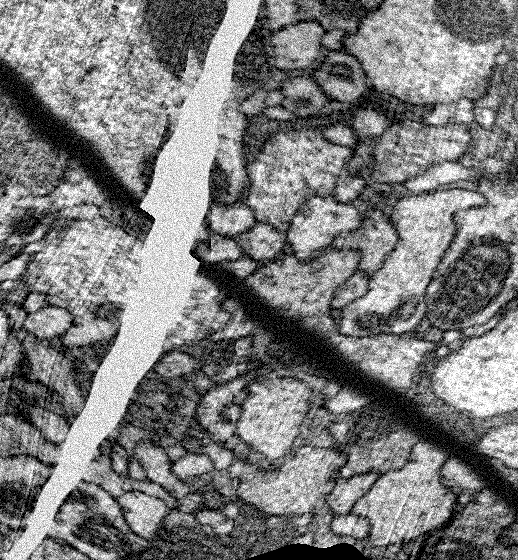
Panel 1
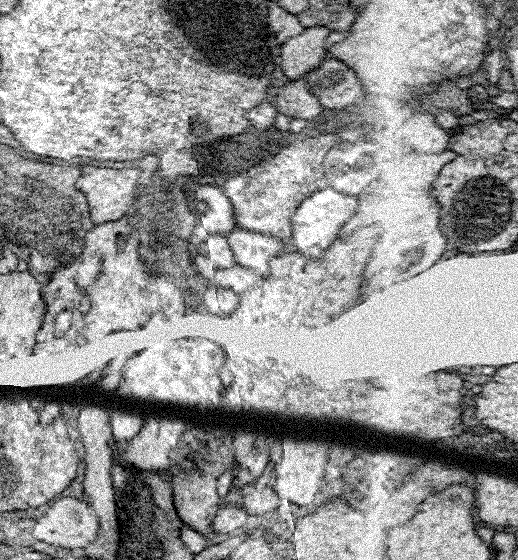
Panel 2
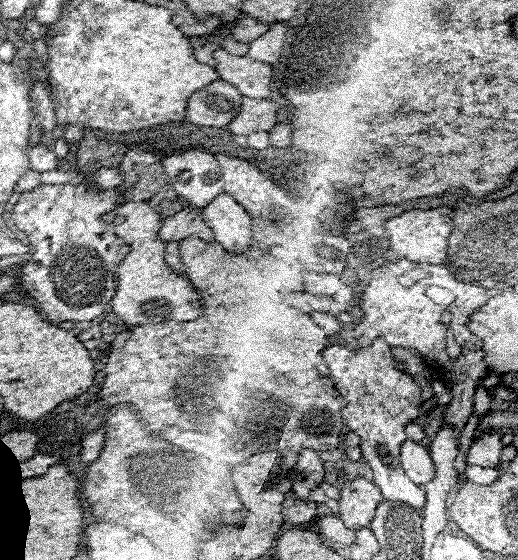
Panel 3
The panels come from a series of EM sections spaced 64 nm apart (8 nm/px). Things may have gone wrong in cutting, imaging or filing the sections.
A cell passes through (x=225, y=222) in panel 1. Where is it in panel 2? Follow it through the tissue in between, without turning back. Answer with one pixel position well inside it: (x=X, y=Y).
(x=219, y=215)

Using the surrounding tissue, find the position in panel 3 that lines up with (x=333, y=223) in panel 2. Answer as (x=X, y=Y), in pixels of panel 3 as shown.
(x=214, y=228)

